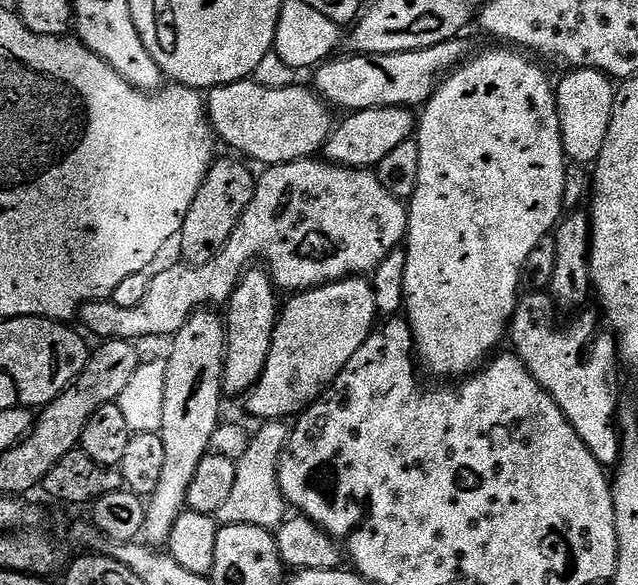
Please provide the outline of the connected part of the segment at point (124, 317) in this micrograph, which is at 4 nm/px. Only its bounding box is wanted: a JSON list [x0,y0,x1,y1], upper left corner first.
[79,159,409,343]

